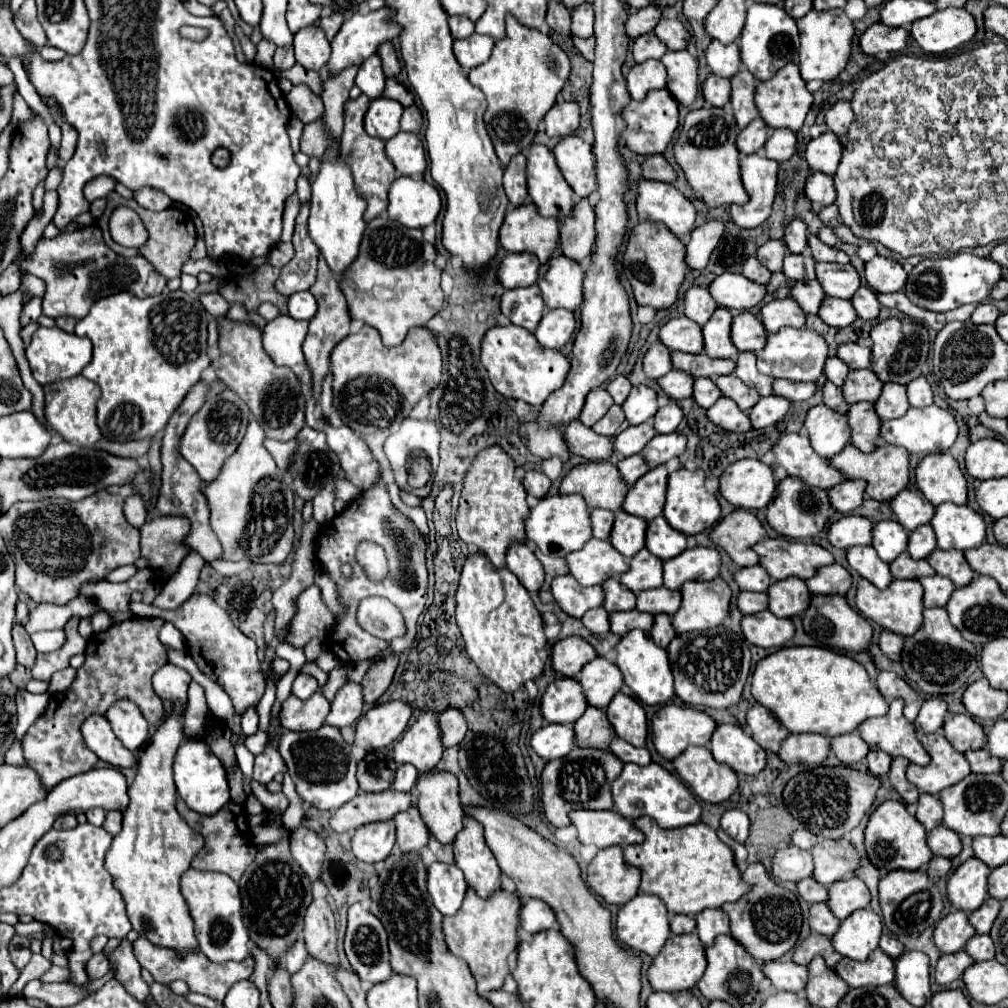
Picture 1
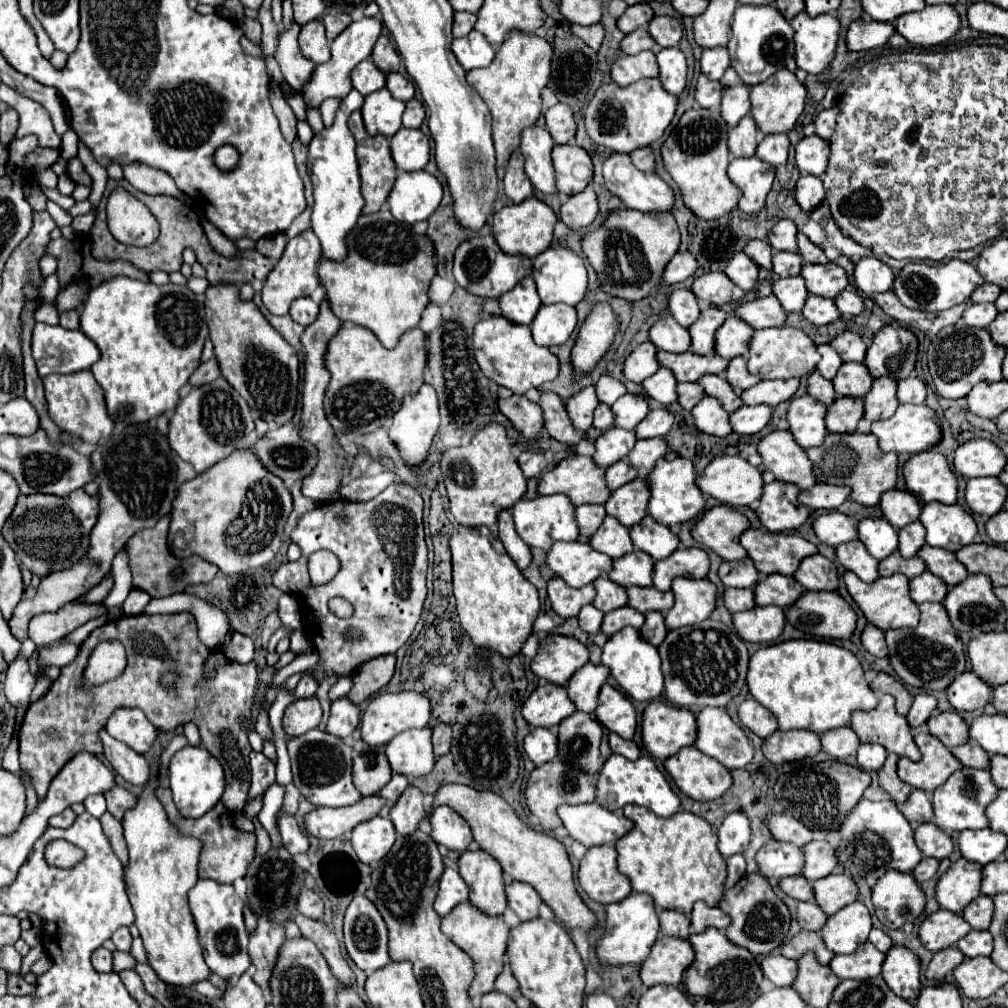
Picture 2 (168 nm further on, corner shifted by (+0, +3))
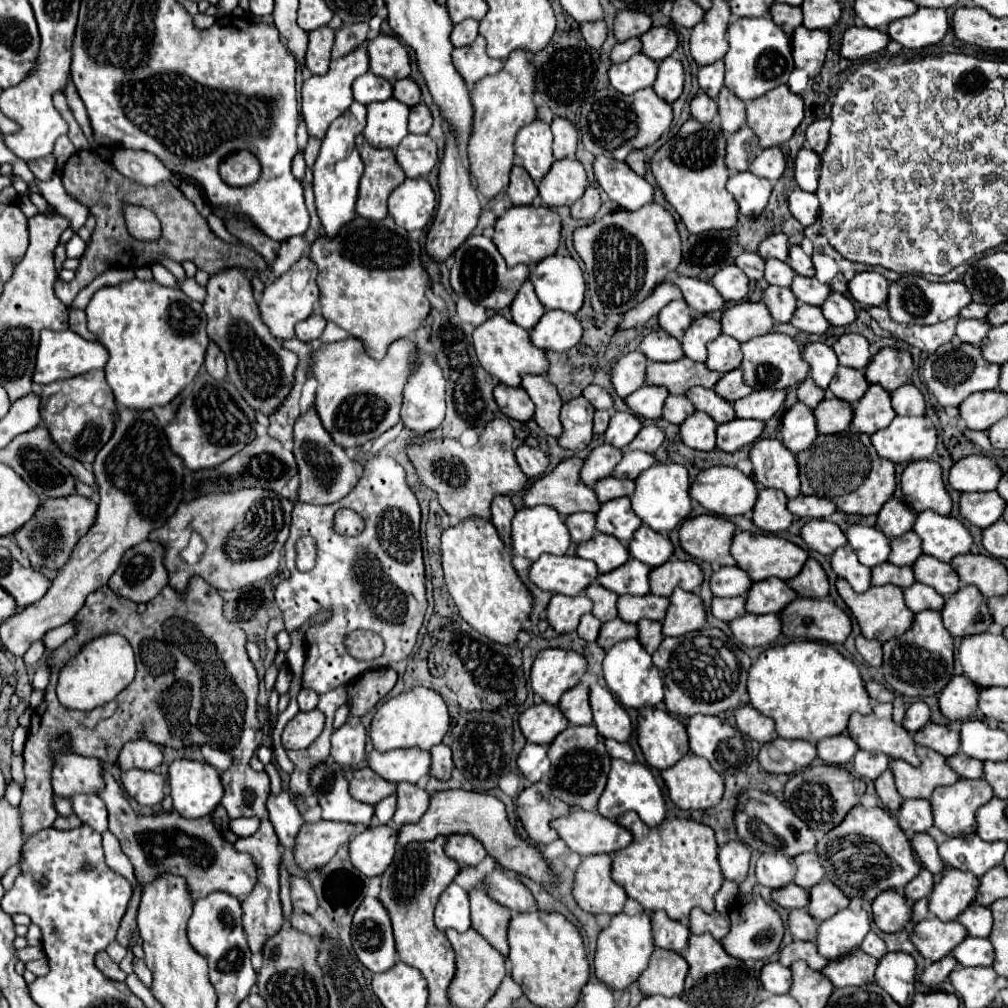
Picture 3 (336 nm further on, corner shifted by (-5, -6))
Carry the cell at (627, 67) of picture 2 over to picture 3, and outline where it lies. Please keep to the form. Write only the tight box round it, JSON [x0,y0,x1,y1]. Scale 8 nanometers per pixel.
[608,54,658,94]

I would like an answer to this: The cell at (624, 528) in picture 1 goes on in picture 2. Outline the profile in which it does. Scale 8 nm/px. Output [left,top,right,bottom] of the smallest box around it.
[589,517,633,559]

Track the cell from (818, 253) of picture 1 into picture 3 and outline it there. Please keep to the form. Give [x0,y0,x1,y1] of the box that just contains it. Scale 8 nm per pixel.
[788,244,814,276]

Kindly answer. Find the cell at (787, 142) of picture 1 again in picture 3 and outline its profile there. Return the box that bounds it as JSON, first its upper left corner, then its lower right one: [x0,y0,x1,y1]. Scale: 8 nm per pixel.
[750,148,786,180]

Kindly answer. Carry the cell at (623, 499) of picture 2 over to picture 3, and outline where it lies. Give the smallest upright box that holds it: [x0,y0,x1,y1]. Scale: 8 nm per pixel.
[596,496,642,544]

